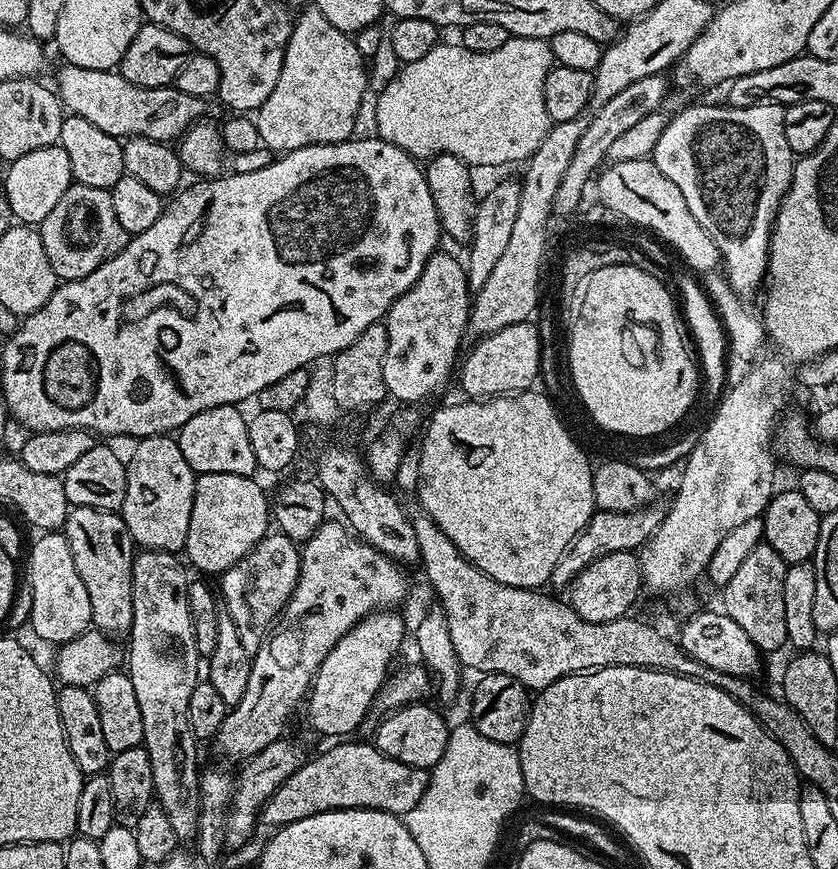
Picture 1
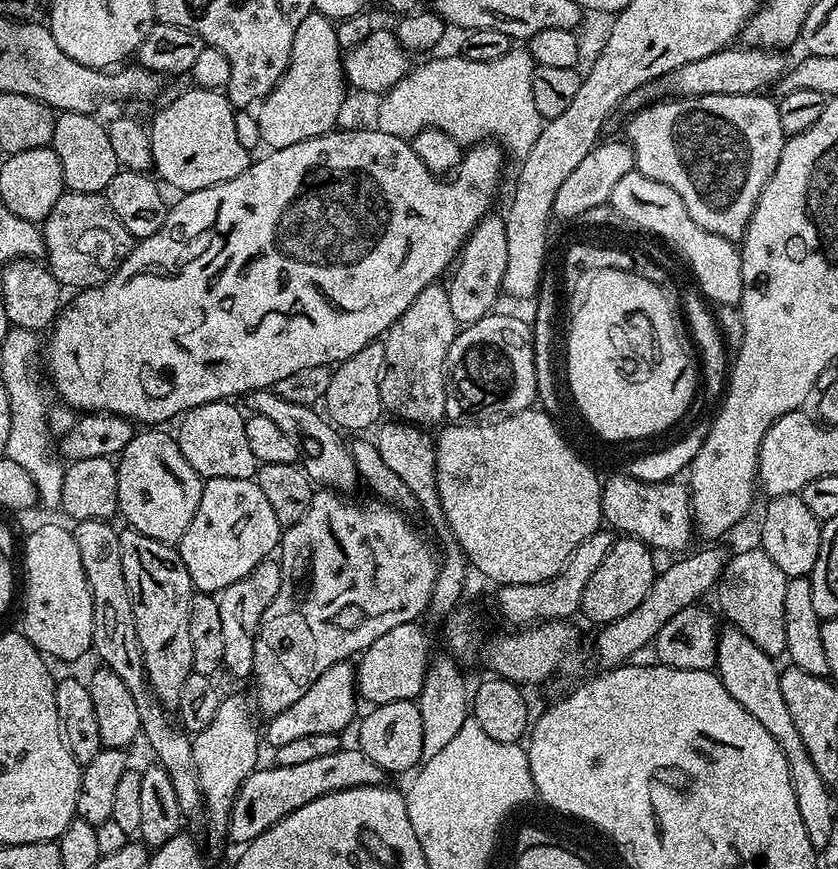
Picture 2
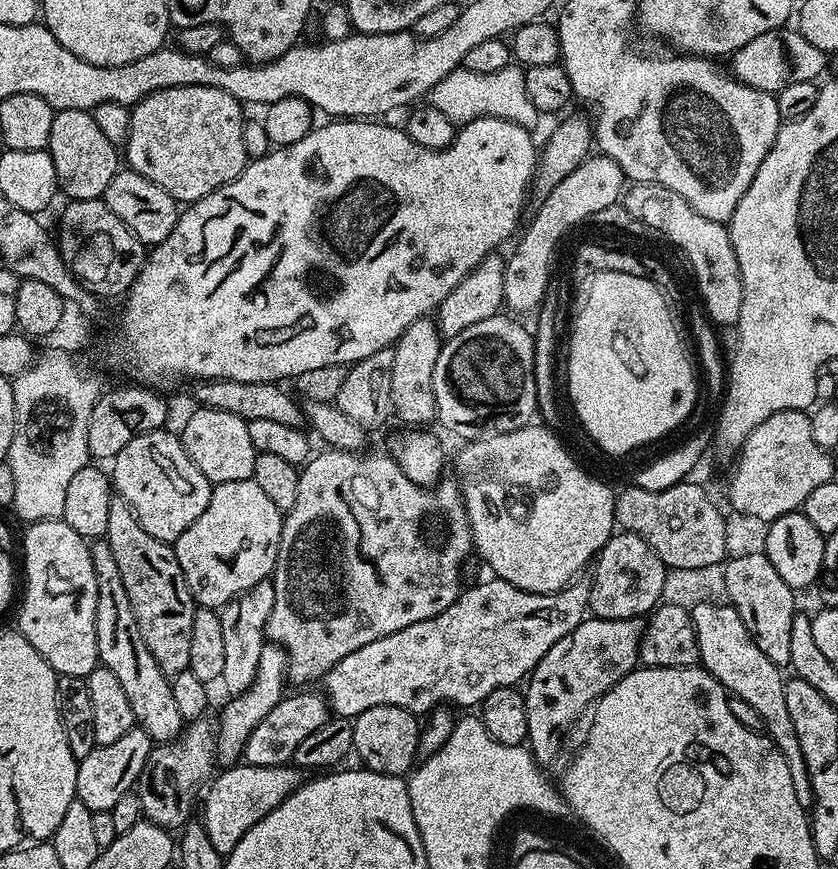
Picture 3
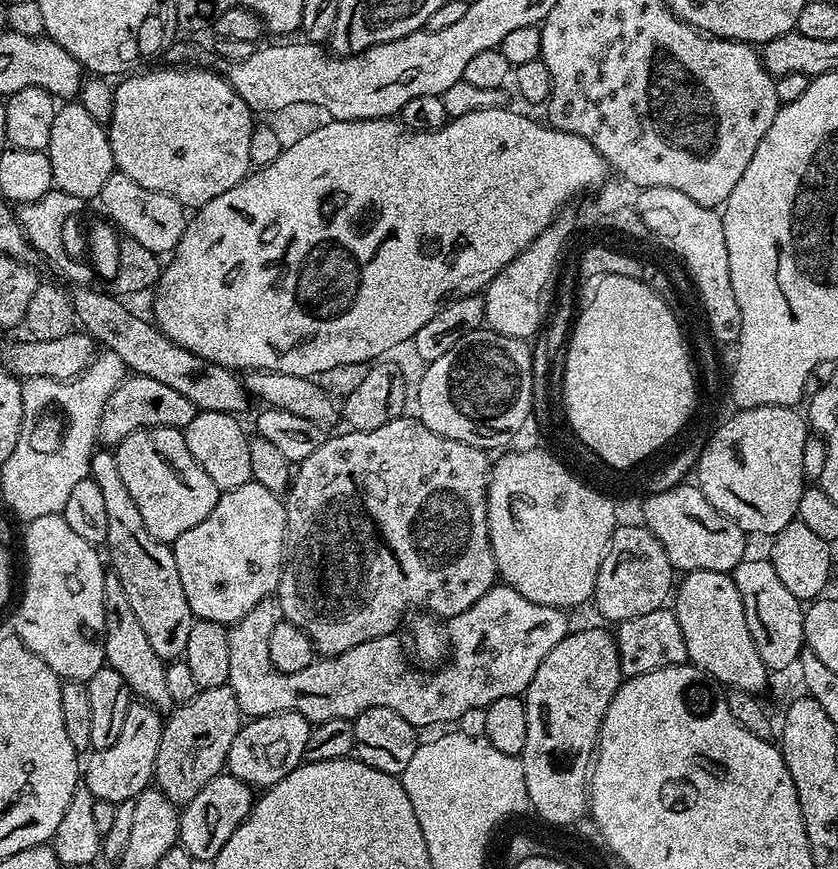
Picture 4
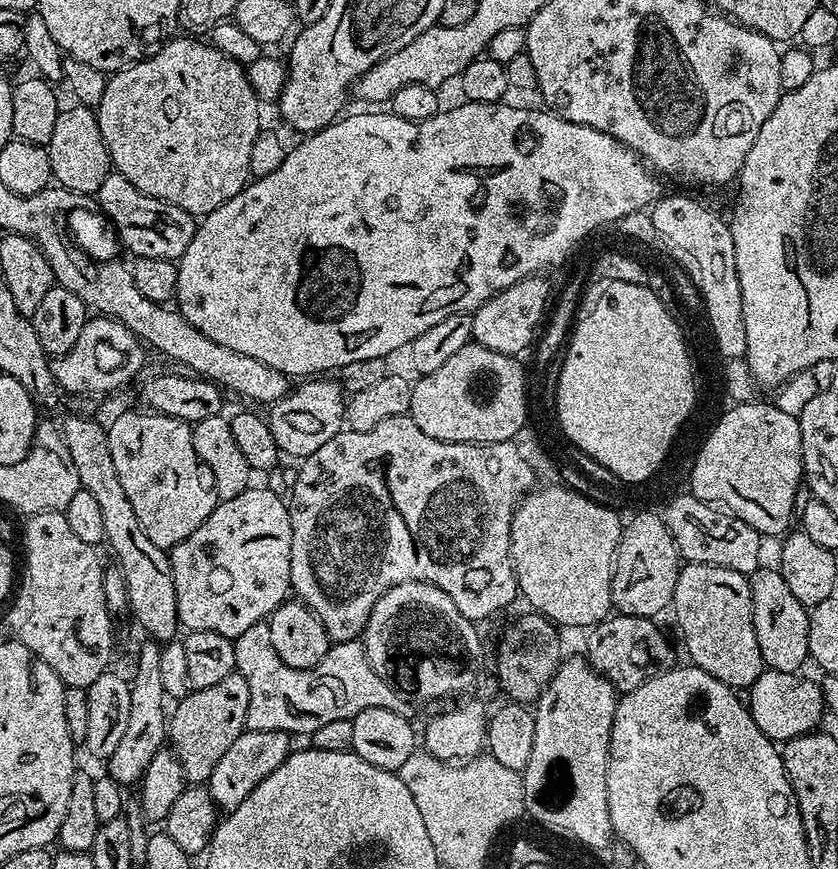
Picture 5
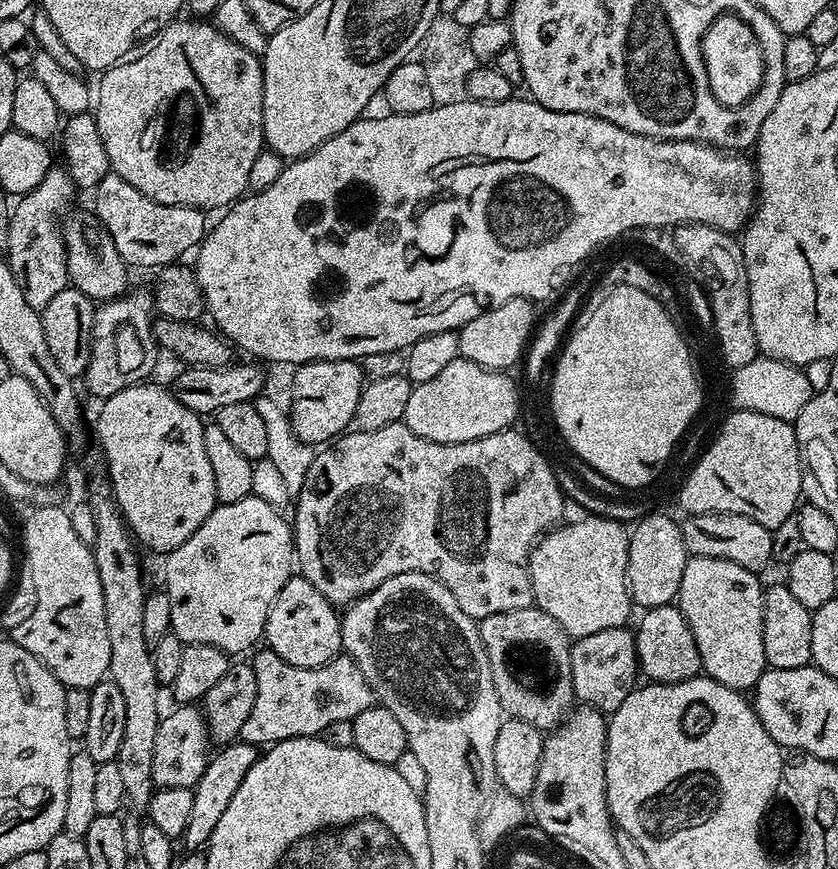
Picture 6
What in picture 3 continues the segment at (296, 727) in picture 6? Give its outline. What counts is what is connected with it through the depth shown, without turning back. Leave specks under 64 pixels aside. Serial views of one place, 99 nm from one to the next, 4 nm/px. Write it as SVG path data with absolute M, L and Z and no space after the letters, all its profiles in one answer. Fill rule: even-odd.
M499 578L487 579L473 588L465 587L442 614L346 654L343 665L322 678L322 692L331 711L354 718L370 706L398 706L428 714L441 707L440 700L464 708L460 710L475 709L494 690L519 685L546 650L589 615L591 579L577 578L568 587L546 594L527 592ZM271 579L258 582L219 609L225 648L224 668L219 683L224 684L229 697L242 694L242 690L246 690L254 682L254 672L258 670L258 654L262 654L262 646L266 642L270 610L274 610L274 586Z

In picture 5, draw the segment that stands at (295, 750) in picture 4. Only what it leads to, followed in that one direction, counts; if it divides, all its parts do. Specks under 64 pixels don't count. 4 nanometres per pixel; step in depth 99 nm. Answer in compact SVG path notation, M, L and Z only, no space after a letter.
M245 730L240 737L236 738L226 754L218 759L218 764L214 766L213 773L206 783L208 793L211 794L217 809L230 813L238 806L242 806L242 802L252 793L254 786L258 786L262 778L274 774L274 770L278 770L278 766L286 762L286 758L294 748L288 740L291 740L289 733L274 730L257 732Z

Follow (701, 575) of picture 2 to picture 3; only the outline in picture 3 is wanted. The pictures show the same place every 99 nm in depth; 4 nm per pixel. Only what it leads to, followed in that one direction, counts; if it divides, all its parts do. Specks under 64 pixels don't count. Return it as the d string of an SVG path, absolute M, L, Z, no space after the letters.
M586 618L566 638L558 638L536 663L523 689L528 723L527 747L537 764L547 766L560 752L555 732L572 724L595 705L602 694L630 674L640 664L640 639L645 621Z

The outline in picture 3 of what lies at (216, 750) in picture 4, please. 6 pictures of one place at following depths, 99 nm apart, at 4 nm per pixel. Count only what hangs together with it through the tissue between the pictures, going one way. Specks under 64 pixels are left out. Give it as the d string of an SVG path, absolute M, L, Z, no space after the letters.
M203 716L191 721L176 740L169 744L156 744L146 758L146 766L136 782L135 793L140 799L143 819L169 830L183 829L191 819L191 810L203 786L215 773L217 763L215 723Z

